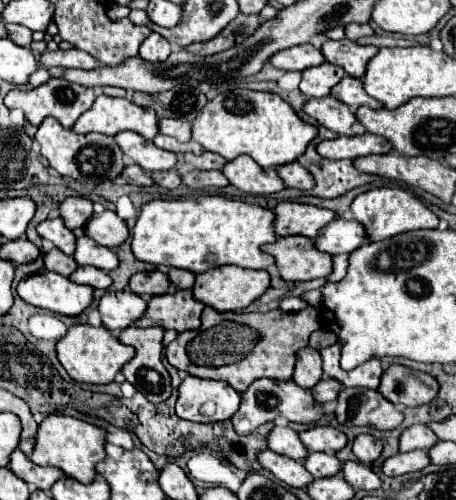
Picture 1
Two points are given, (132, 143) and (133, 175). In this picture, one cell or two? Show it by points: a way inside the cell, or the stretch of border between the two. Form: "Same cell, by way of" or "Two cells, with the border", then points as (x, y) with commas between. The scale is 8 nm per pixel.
Two cells, with the border (127, 161), (139, 165), (140, 167), (142, 167), (142, 169), (144, 169), (144, 171), (147, 171), (151, 174)

